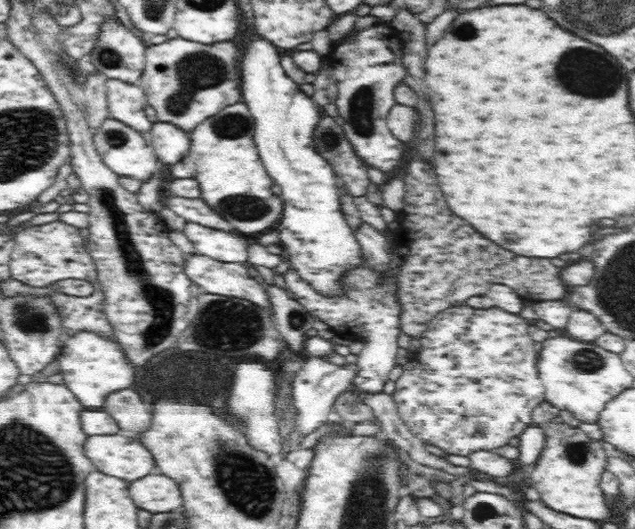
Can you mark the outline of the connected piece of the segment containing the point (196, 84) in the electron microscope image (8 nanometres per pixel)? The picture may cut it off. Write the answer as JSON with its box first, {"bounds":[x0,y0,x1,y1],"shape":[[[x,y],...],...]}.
{"bounds":[139,37,243,133],"shape":[[[181,37],[150,46],[145,50],[145,67],[139,84],[160,123],[175,124],[189,133],[202,120],[243,100],[238,90],[241,87],[238,46],[234,42],[194,43]]]}

